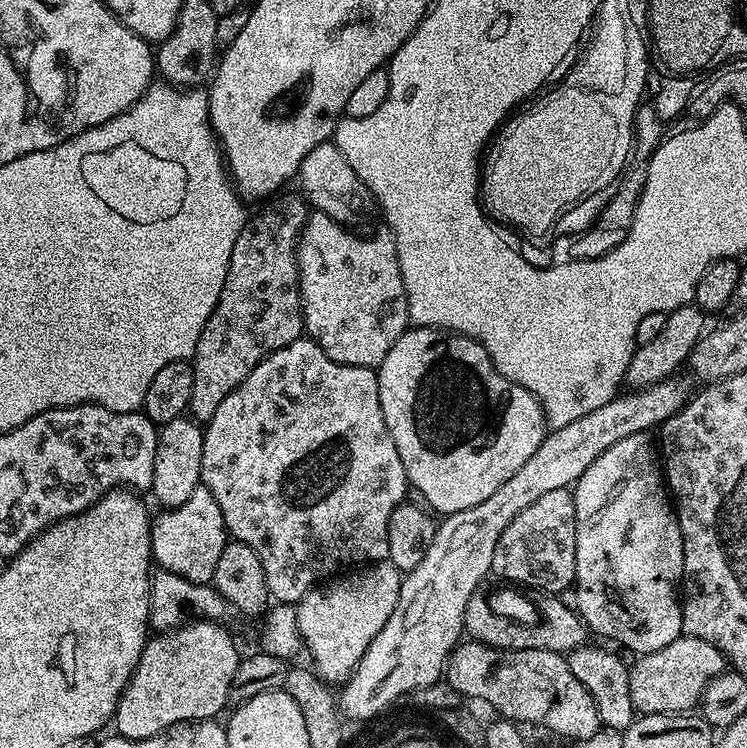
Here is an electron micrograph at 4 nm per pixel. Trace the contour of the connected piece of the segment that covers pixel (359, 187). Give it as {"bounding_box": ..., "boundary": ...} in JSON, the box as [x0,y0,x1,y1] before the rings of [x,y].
{"bounding_box":[298,142,374,226],"boundary":[[[335,142],[319,144],[302,158],[298,181],[300,180],[299,191],[302,193],[305,201],[315,211],[329,216],[334,222],[345,226],[356,226],[356,223],[367,214],[371,208],[374,208],[374,197],[368,191],[367,186],[354,174],[350,167],[350,162],[346,162],[346,157],[342,150],[338,150]]]}

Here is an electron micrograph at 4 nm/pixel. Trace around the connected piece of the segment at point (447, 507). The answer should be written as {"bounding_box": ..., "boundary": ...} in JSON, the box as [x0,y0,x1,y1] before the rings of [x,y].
{"bounding_box":[375,327,546,514],"boundary":[[[413,327],[401,334],[398,342],[394,342],[394,346],[390,346],[390,354],[382,358],[382,362],[375,369],[375,374],[378,378],[378,398],[382,402],[382,418],[386,418],[386,430],[390,430],[390,438],[394,438],[394,446],[398,446],[398,458],[402,458],[402,466],[408,475],[408,483],[415,491],[416,488],[420,491],[421,498],[419,499],[433,513],[449,514],[467,510],[470,506],[478,506],[480,502],[490,498],[490,494],[494,494],[498,486],[502,486],[502,482],[514,478],[516,471],[534,455],[534,450],[542,446],[546,435],[544,407],[540,405],[534,393],[523,388],[521,384],[510,382],[510,378],[503,376],[494,366],[490,354],[486,354],[484,347],[469,336],[461,336],[458,332],[447,330]]]}

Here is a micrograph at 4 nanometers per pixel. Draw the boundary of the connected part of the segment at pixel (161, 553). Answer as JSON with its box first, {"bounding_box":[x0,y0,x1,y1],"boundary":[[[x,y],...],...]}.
{"bounding_box":[152,486,230,584],"boundary":[[[202,486],[177,508],[160,512],[152,522],[152,558],[163,571],[173,572],[195,584],[211,584],[218,557],[230,539],[222,510],[214,502],[214,494]]]}

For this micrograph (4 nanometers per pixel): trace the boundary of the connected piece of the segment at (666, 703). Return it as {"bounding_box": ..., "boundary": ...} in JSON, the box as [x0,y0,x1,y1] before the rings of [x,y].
{"bounding_box":[628,634,726,714],"boundary":[[[683,634],[670,646],[637,655],[633,660],[636,661],[631,661],[628,669],[630,698],[640,714],[691,713],[699,705],[708,683],[726,668],[724,655],[710,642]]]}

